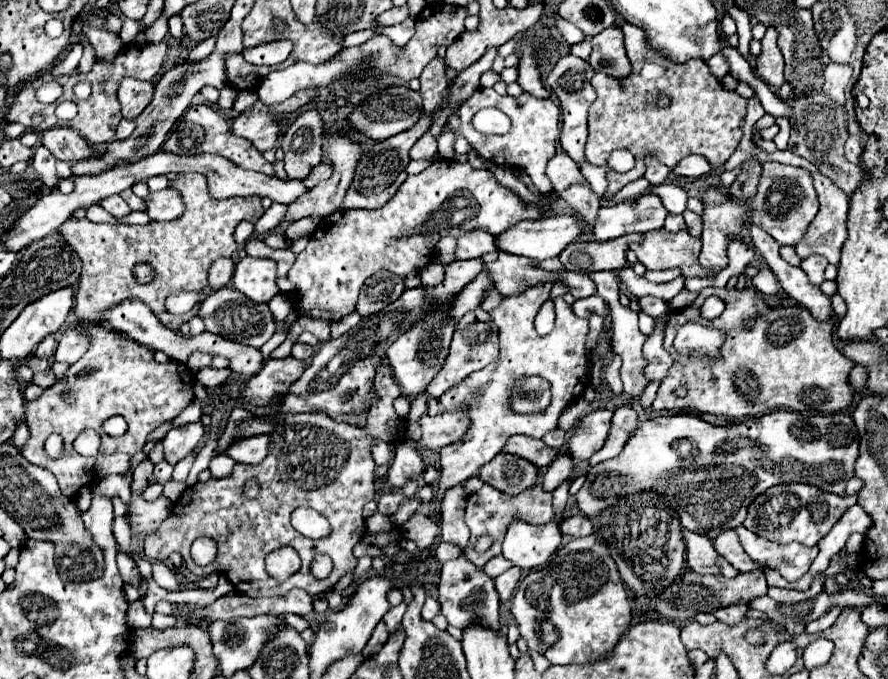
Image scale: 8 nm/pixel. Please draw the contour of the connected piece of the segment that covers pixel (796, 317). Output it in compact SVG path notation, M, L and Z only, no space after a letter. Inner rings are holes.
M703 289L691 307L683 307L671 313L669 327L665 329L665 351L673 357L673 367L667 373L663 385L687 385L687 397L675 397L673 389L659 389L653 401L657 411L699 411L727 415L735 419L759 417L773 409L785 407L791 411L817 411L823 415L843 411L853 401L853 387L849 385L849 371L855 367L833 343L833 323L819 323L805 307L773 309L763 301L755 289ZM707 297L719 297L725 303L725 311L709 321L699 309ZM687 323L717 323L717 329L727 333L721 349L721 359L715 365L705 365L699 359L687 359L677 355L673 339L677 329Z

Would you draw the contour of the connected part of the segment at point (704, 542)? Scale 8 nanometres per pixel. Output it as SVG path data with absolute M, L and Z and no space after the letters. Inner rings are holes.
M683 529L685 545L687 545L687 563L693 571L703 571L703 573L713 573L721 575L721 569L717 567L717 551L713 549L713 543L705 535L691 533Z

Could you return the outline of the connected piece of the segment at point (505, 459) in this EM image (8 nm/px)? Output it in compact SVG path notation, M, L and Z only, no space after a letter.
M499 453L491 463L483 465L479 473L479 479L483 483L507 495L519 495L519 491L533 487L533 483L537 483L537 477L539 469L533 467L533 463L507 453Z

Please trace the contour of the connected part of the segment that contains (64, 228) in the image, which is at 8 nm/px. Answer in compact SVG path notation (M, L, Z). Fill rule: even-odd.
M183 173L175 181L171 181L169 187L179 191L183 201L185 201L185 211L181 213L181 217L177 217L173 221L151 221L147 225L109 225L109 223L93 223L89 219L69 217L65 221L65 225L61 225L57 229L57 233L77 251L77 255L83 261L83 271L81 271L79 289L77 289L77 307L75 307L77 319L87 321L87 317L99 317L103 311L107 311L117 301L137 297L153 309L155 317L165 327L179 329L179 325L189 321L197 313L197 309L193 309L193 313L187 313L187 315L171 315L171 313L165 311L167 295L173 293L173 291L199 291L199 303L205 301L213 293L213 289L207 283L207 271L209 271L211 263L219 257L231 257L237 251L237 243L233 239L233 231L235 231L237 223L241 223L243 219L251 221L251 223L257 223L261 219L261 215L265 213L265 209L261 205L261 197L257 197L257 195L253 195L253 197L233 197L233 199L225 199L225 201L211 199L209 193L207 193L207 179L201 173ZM139 261L145 261L145 263L155 267L157 275L155 275L153 283L139 285L135 281L133 267Z

